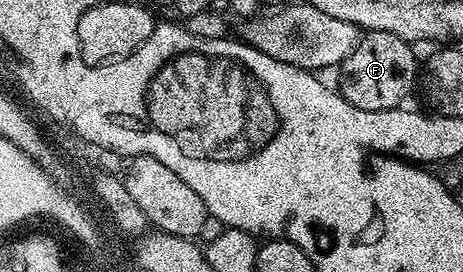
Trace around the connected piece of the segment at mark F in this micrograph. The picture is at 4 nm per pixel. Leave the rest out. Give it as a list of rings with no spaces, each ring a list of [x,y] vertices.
[[[368,31],[359,43],[337,67],[339,83],[337,90],[357,109],[370,111],[394,111],[411,91],[415,79],[415,51],[412,44],[406,43],[393,33]]]

